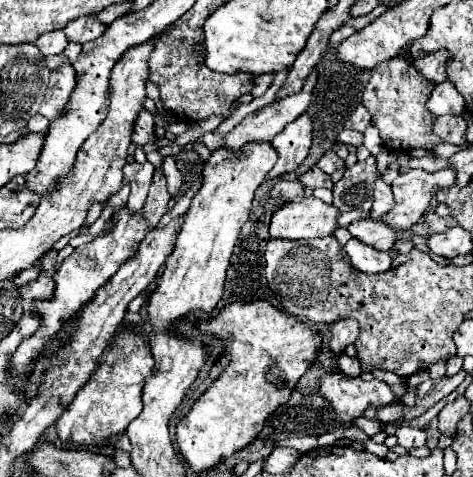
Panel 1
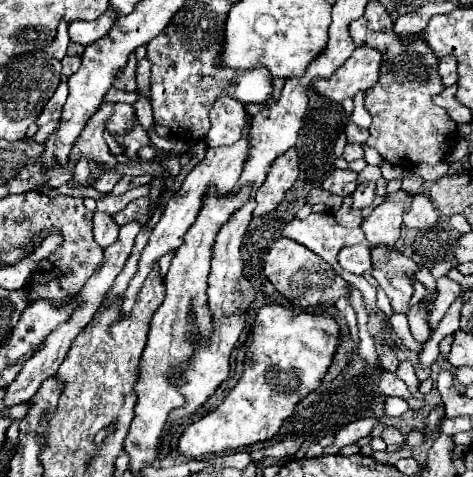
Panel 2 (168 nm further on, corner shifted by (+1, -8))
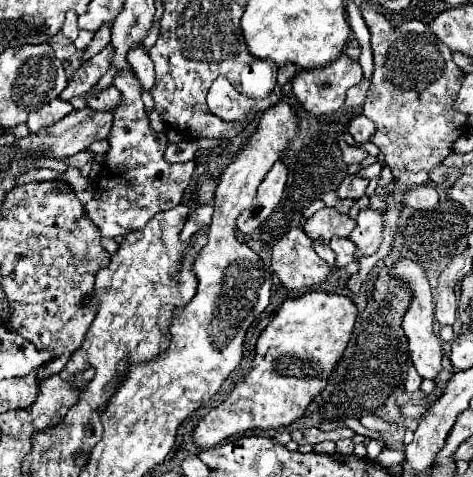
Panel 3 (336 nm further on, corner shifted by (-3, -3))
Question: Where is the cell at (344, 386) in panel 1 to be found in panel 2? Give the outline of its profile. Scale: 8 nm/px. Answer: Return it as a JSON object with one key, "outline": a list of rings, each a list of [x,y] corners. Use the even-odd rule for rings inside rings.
{"outline":[[[388,398],[386,400],[386,414],[390,418],[398,418],[408,410],[408,402],[404,398]]]}

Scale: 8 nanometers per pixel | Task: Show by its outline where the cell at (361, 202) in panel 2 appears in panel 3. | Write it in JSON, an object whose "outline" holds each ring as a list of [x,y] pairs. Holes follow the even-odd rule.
{"outline":[[[346,177],[340,187],[338,187],[338,197],[340,199],[360,199],[364,197],[368,187],[368,179],[358,179],[358,177]]]}

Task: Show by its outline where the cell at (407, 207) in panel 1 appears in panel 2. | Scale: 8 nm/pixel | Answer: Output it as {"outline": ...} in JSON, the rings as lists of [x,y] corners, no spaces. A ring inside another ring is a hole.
{"outline":[[[402,190],[396,194],[388,194],[386,202],[376,206],[372,214],[360,224],[370,248],[394,248],[394,242],[398,240],[402,230],[402,214],[408,208],[410,200],[412,194],[406,194]]]}

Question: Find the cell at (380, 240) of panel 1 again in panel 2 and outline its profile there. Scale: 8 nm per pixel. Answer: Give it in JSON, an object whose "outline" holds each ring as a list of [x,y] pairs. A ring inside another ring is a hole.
{"outline":[[[388,248],[372,250],[372,276],[378,280],[378,284],[390,298],[394,312],[406,314],[410,306],[410,298],[414,294],[412,282],[414,282],[418,264],[414,260],[404,264],[402,260],[404,260],[402,254],[392,252]]]}

